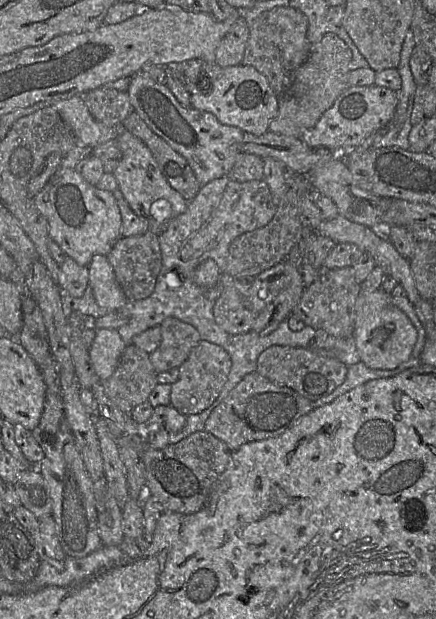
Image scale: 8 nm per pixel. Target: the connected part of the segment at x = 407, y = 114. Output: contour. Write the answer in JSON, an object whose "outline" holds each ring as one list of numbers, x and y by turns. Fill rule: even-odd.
{"outline":[[410,29,405,37,401,60,397,67,402,78,402,86,398,91,399,103,393,118,386,124,389,126,389,131,379,141,375,142,372,148,395,146,409,150,409,134,413,127,411,115,418,88,410,67,410,60,415,46,414,35]]}

